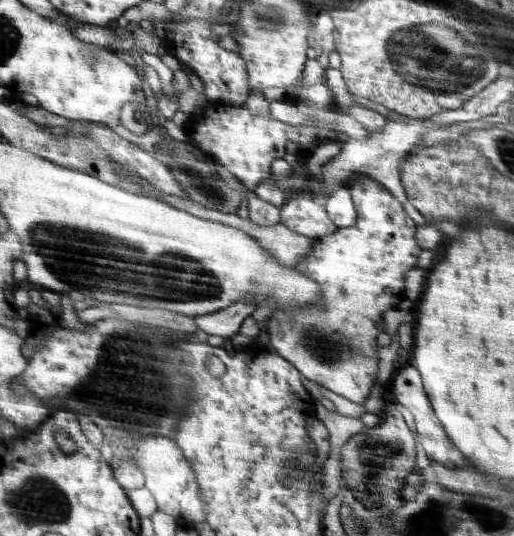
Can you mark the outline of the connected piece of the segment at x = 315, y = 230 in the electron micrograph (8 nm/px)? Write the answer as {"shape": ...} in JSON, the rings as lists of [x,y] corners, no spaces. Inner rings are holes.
{"shape":[[[310,192],[290,198],[280,208],[279,216],[284,227],[315,240],[330,235],[337,229],[329,220],[325,208],[312,200]]]}

